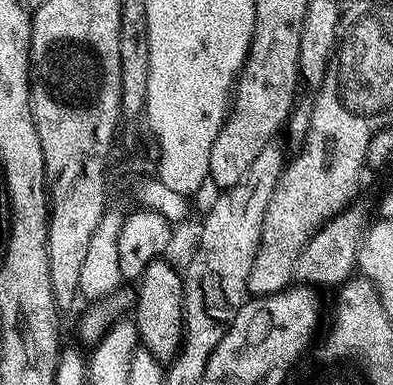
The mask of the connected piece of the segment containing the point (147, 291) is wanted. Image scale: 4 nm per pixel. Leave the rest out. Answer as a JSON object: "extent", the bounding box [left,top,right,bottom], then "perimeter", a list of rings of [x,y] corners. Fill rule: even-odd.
{"extent":[133,258,184,362],"perimeter":[[[163,258],[154,260],[136,281],[138,301],[134,304],[133,327],[138,330],[141,347],[147,348],[161,362],[169,362],[182,347],[182,311],[184,310],[184,286],[182,272],[173,268]]]}

